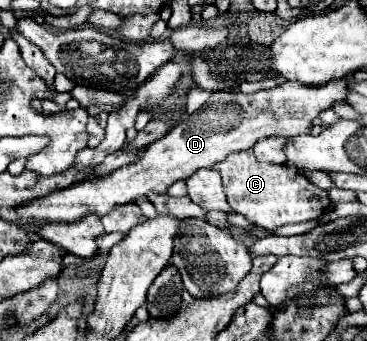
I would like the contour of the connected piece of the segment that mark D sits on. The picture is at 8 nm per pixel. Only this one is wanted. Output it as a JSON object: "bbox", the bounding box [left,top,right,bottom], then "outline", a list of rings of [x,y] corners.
{"bbox":[16,77,350,233],"outline":[[[346,77],[346,81],[328,81],[318,89],[310,89],[306,85],[298,85],[298,81],[288,81],[270,91],[256,91],[250,95],[244,95],[240,91],[212,93],[196,113],[186,115],[186,119],[182,119],[170,133],[148,145],[136,163],[120,167],[110,175],[98,177],[94,181],[84,181],[72,185],[70,189],[54,191],[52,195],[36,199],[24,207],[18,207],[16,211],[26,221],[26,231],[32,233],[32,221],[74,223],[88,213],[102,217],[116,205],[136,201],[150,191],[166,193],[172,183],[190,177],[200,167],[210,167],[226,159],[230,153],[250,149],[262,137],[308,135],[314,119],[318,119],[322,111],[330,109],[334,103],[346,103],[348,83],[350,79]]]}

